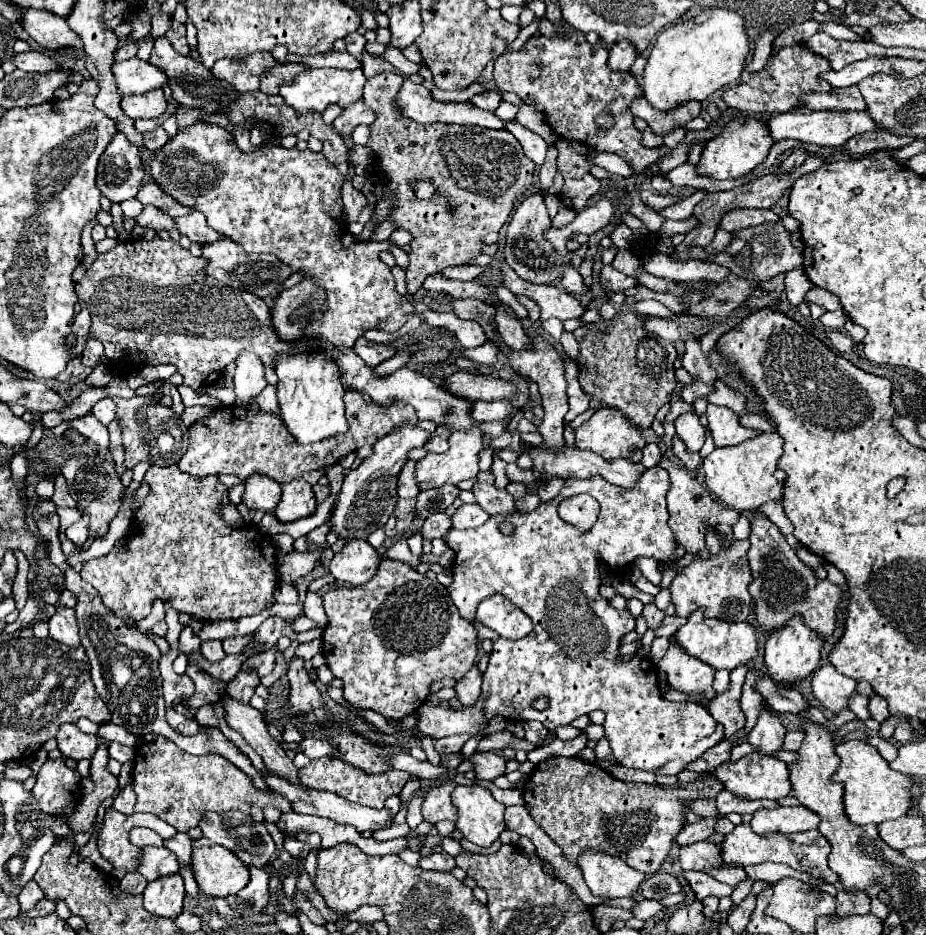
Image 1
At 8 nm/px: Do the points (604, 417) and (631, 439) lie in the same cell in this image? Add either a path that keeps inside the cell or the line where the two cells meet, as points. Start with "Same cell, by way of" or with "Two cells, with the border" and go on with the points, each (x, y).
Same cell, by way of (599, 427), (629, 437)

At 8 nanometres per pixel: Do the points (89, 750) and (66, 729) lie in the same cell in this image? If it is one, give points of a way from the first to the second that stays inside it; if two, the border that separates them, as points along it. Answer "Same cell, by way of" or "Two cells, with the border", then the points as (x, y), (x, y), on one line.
Same cell, by way of (83, 742)

